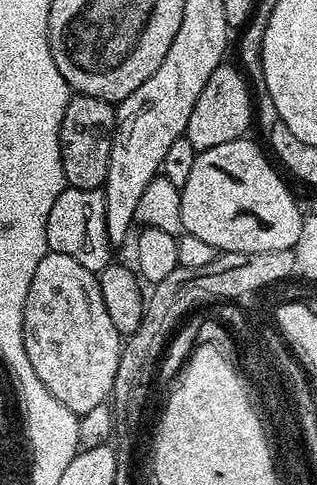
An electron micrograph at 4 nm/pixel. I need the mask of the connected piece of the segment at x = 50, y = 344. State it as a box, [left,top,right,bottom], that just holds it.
[24,252,122,414]

